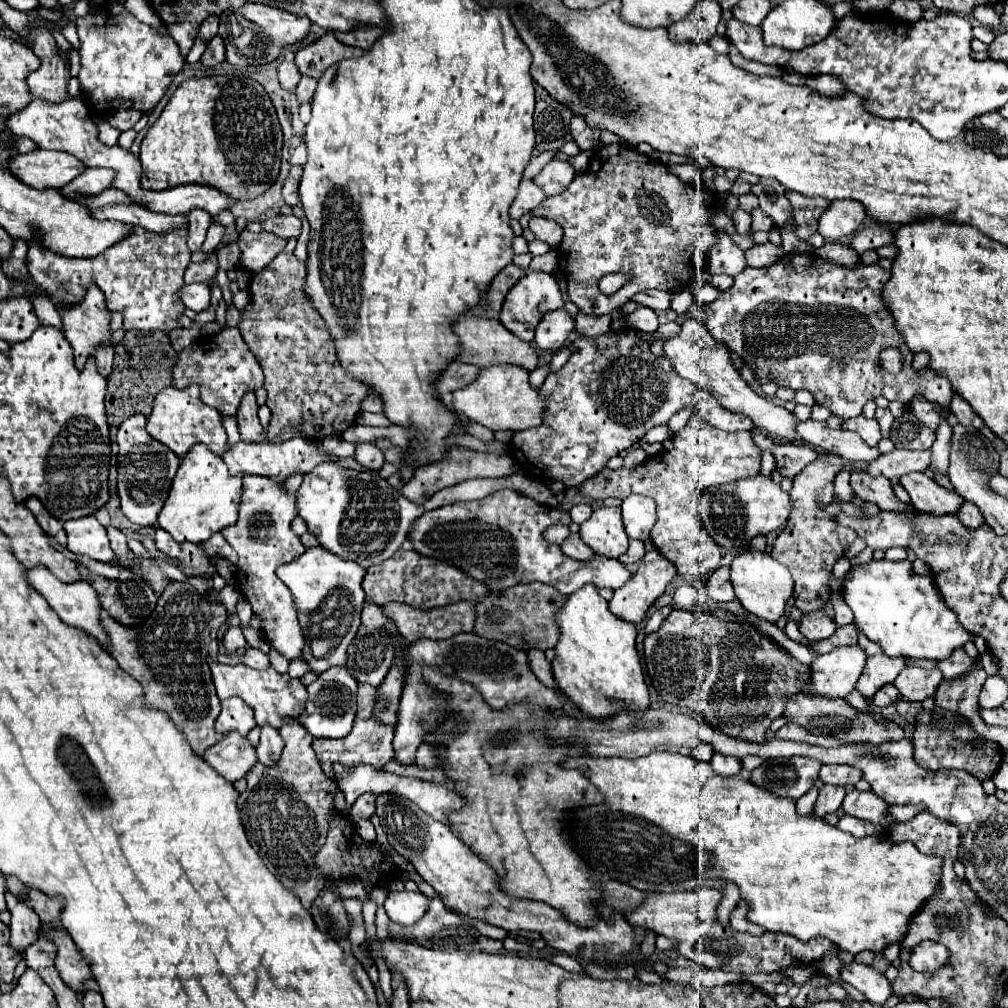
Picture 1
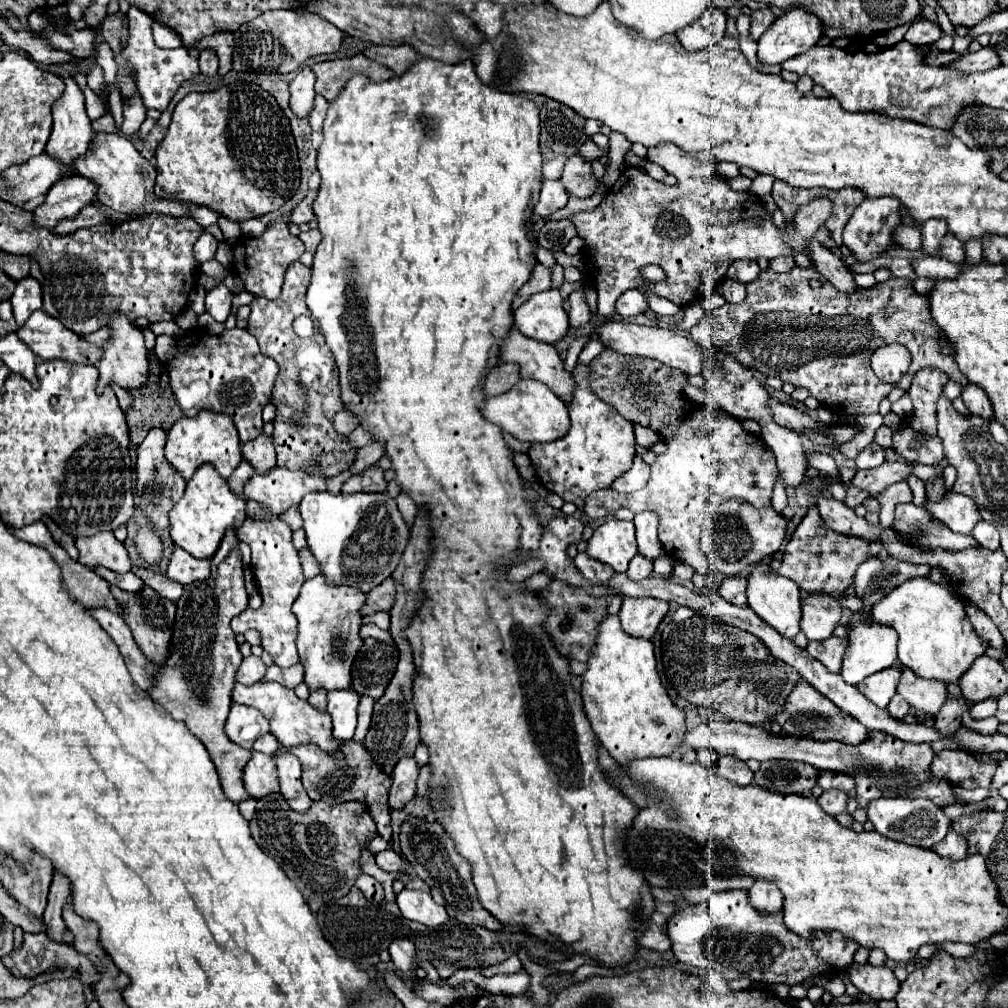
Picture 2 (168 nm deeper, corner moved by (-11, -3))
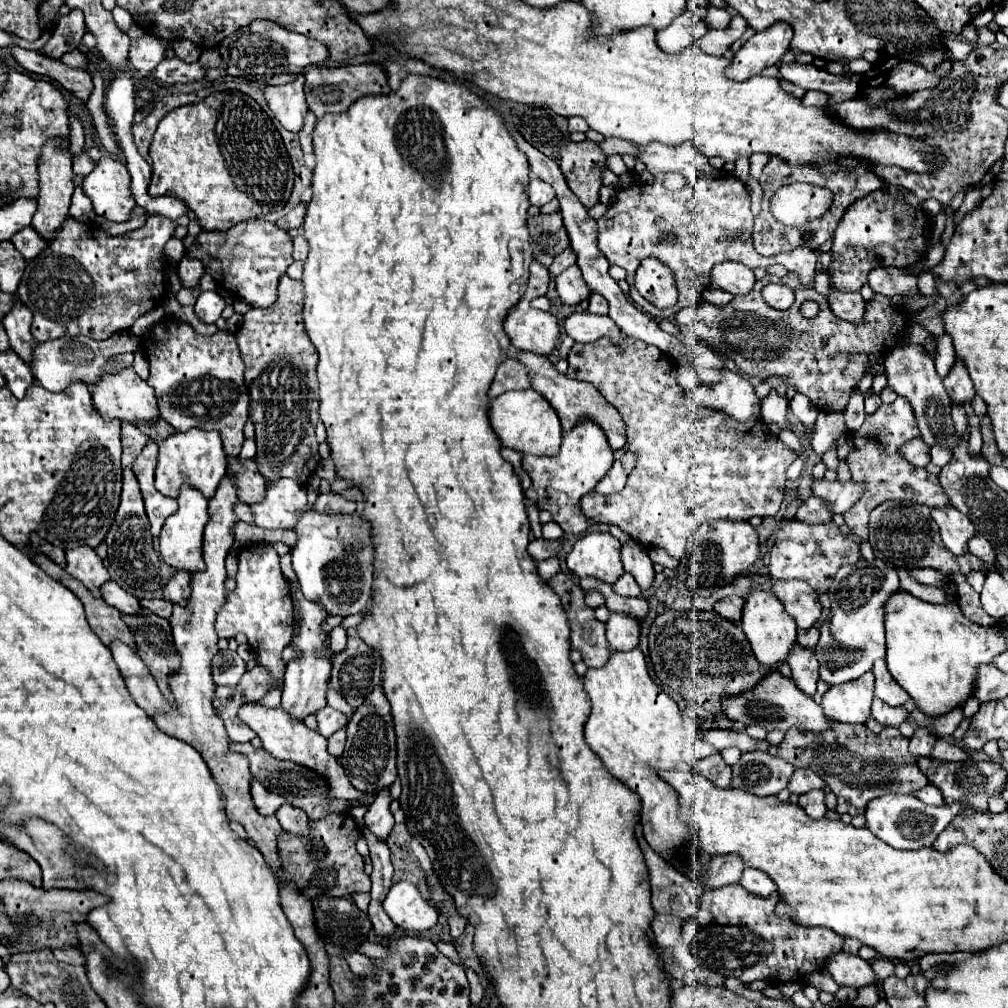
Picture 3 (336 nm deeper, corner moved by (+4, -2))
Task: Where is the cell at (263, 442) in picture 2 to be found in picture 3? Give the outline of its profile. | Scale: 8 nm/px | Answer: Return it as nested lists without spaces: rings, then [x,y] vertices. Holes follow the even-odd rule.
[[[232,457],[228,463],[228,477],[234,479],[240,501],[252,505],[264,497],[266,479],[260,475],[254,459]]]

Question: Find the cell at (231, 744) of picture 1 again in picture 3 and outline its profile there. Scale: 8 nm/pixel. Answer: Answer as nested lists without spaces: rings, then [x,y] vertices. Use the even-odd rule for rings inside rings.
[[[252,777],[252,781],[250,781],[250,793],[252,793],[252,799],[254,799],[256,809],[262,815],[274,815],[276,809],[284,803],[284,799],[280,795],[270,793],[256,777]]]

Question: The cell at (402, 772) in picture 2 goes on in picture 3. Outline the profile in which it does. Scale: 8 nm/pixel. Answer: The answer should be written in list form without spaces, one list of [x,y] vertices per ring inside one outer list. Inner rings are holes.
[[[384,787],[376,793],[374,803],[368,807],[368,813],[364,815],[364,823],[366,827],[378,837],[378,839],[386,839],[388,833],[394,827],[394,815],[390,811],[390,789]]]

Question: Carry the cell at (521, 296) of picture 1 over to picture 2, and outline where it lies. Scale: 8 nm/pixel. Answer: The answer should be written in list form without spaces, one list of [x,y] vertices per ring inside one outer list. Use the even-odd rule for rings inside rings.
[[[547,290],[531,296],[523,306],[515,310],[515,328],[539,342],[555,344],[569,330],[569,318],[563,310],[563,298],[559,290]]]

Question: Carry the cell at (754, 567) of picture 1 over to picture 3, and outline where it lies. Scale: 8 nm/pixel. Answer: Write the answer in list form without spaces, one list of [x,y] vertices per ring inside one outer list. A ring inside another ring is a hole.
[[[756,589],[756,591],[752,591],[746,597],[744,613],[742,613],[742,619],[740,619],[740,627],[746,633],[756,659],[760,663],[764,663],[764,665],[770,665],[770,667],[778,667],[780,661],[786,661],[788,651],[796,643],[796,623],[784,611],[782,603],[776,599],[776,595],[772,591]]]

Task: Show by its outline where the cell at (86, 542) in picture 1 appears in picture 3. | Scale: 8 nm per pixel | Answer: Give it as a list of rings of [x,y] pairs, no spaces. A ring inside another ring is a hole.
[[[80,545],[76,549],[68,549],[66,559],[68,559],[66,571],[78,581],[82,581],[92,595],[100,597],[98,589],[110,579],[110,575],[108,569],[104,567],[104,561],[98,557],[96,549],[88,545]]]

